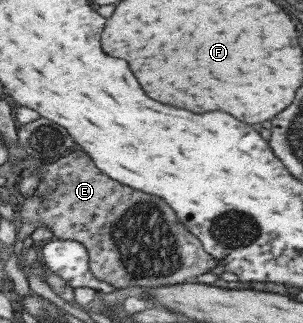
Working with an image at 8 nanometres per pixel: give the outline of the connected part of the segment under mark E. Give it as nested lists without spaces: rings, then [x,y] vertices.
[[[83,149],[72,152],[54,163],[44,164],[37,170],[39,184],[33,195],[24,200],[21,209],[20,238],[28,238],[36,228],[46,226],[54,237],[62,240],[77,240],[86,245],[90,253],[90,270],[101,281],[118,288],[136,286],[152,288],[168,284],[184,284],[192,278],[211,273],[220,261],[212,256],[203,242],[181,222],[177,212],[160,196],[124,186],[112,180],[92,162],[90,154]]]

